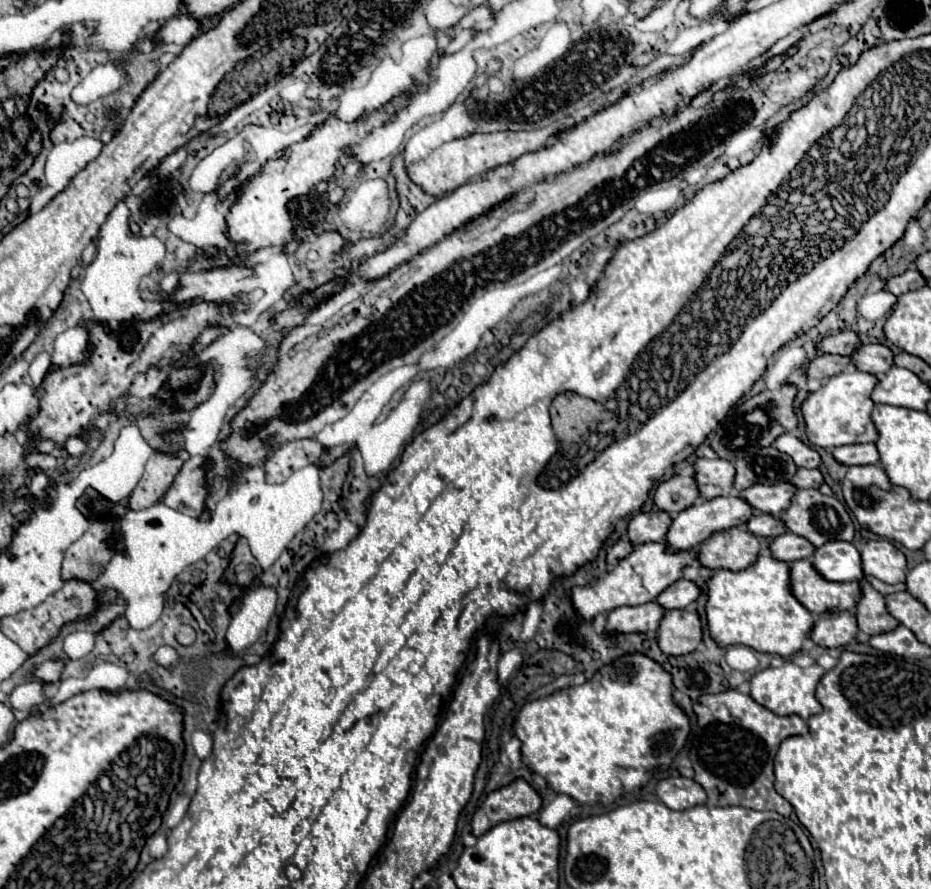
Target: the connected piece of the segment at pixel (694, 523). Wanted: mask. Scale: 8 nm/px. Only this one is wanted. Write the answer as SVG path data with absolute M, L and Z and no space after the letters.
M717 497L711 501L699 501L693 507L681 511L669 525L669 531L665 535L665 545L669 553L679 553L679 551L691 551L703 541L707 541L713 533L725 531L731 527L745 527L749 517L753 515L753 509L739 497Z

